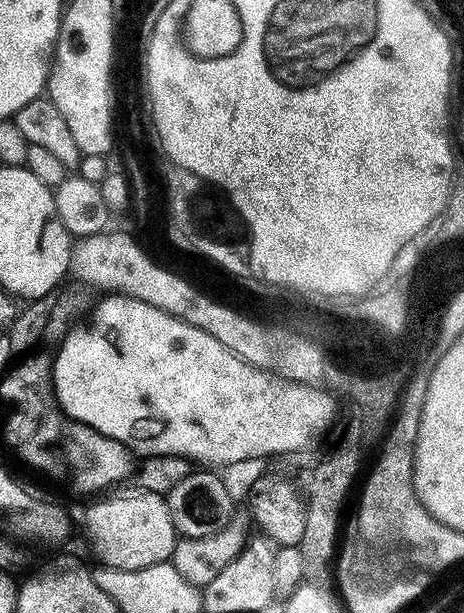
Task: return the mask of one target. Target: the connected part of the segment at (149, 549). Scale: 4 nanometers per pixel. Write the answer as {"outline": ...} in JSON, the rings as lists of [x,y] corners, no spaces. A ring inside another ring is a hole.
{"outline":[[[130,490],[126,496],[109,494],[89,512],[89,544],[100,563],[109,568],[121,570],[143,570],[147,566],[164,564],[172,557],[173,547],[179,539],[179,533],[174,524],[174,516],[169,508],[168,499],[159,492]]]}

